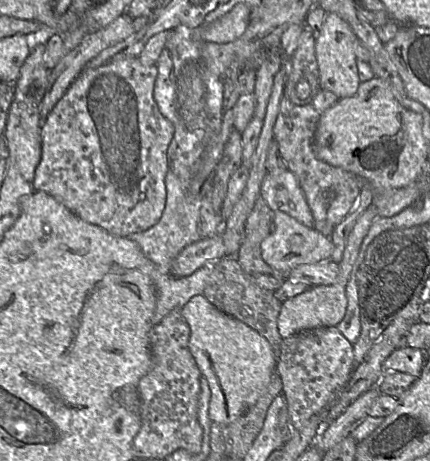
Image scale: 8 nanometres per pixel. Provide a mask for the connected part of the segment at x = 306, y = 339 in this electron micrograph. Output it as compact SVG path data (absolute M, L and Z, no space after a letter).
M336 327L303 330L283 339L277 351L276 374L282 382L281 394L293 430L299 430L311 416L324 411L333 402L333 397L347 384L354 364L353 344Z

